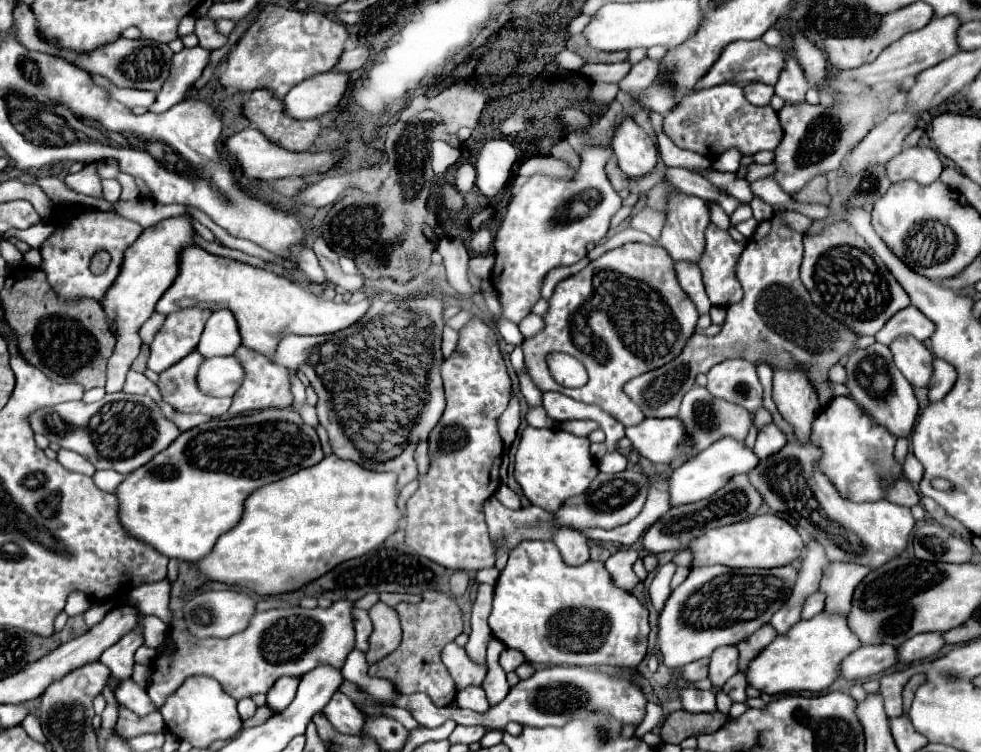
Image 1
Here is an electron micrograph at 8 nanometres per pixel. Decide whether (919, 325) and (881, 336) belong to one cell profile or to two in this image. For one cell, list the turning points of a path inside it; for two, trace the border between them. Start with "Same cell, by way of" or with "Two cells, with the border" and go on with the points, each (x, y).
Same cell, by way of (900, 329)

